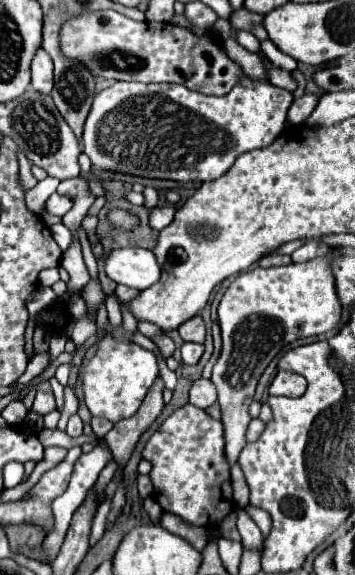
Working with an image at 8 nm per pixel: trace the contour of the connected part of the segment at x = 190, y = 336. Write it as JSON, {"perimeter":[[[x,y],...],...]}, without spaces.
{"perimeter":[[[193,316],[191,320],[183,322],[183,324],[179,326],[179,336],[181,336],[185,342],[203,344],[203,342],[205,342],[205,324],[203,324],[201,316]]]}

